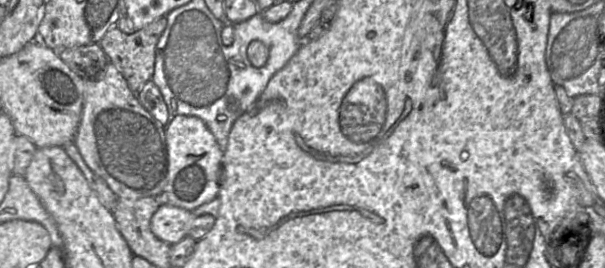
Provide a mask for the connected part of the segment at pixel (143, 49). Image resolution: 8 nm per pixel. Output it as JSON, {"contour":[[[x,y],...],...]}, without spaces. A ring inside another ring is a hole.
{"contour":[[[163,16],[132,34],[125,34],[117,26],[111,27],[99,42],[109,62],[118,68],[126,79],[130,90],[135,94],[141,90],[147,81],[152,80],[156,46],[166,25],[167,19],[166,16]]]}

